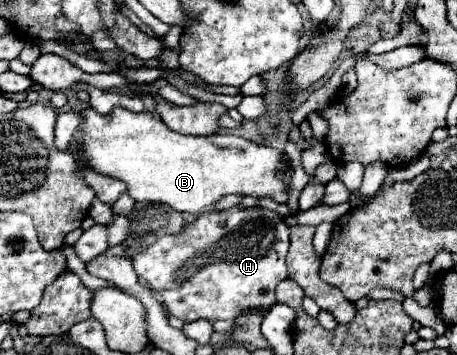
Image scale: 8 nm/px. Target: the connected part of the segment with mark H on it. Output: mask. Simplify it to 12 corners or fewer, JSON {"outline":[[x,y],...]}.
{"outline":[[205,211],[133,257],[185,323],[275,305],[289,225]]}

